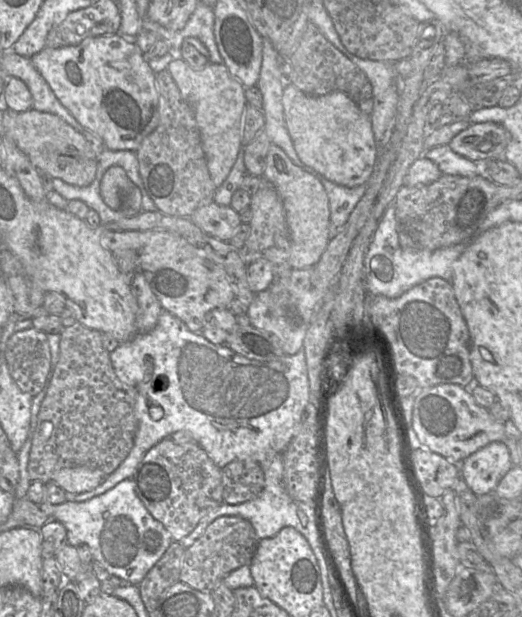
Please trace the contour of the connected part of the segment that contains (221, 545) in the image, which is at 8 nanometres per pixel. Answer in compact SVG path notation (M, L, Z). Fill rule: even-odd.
M221 516L184 552L180 581L193 589L211 593L232 571L249 565L259 538L251 523L239 516Z

